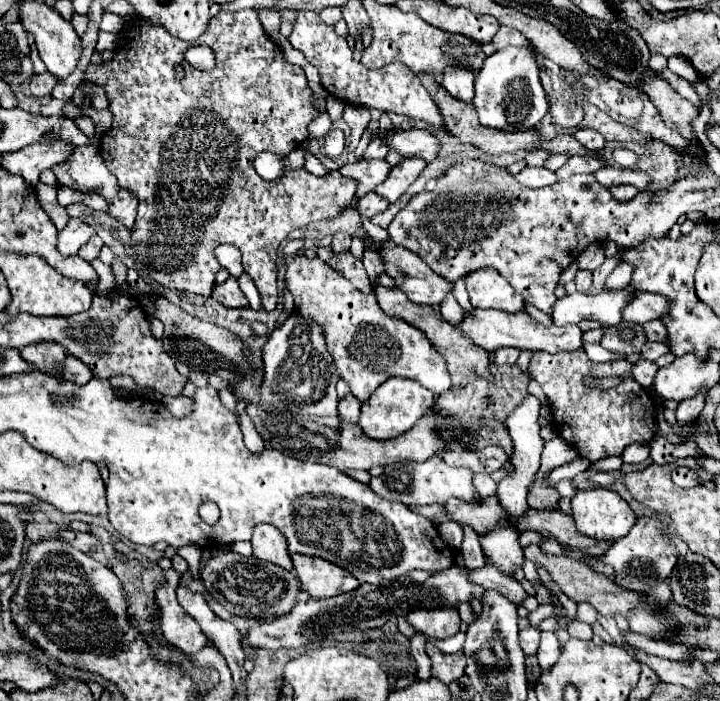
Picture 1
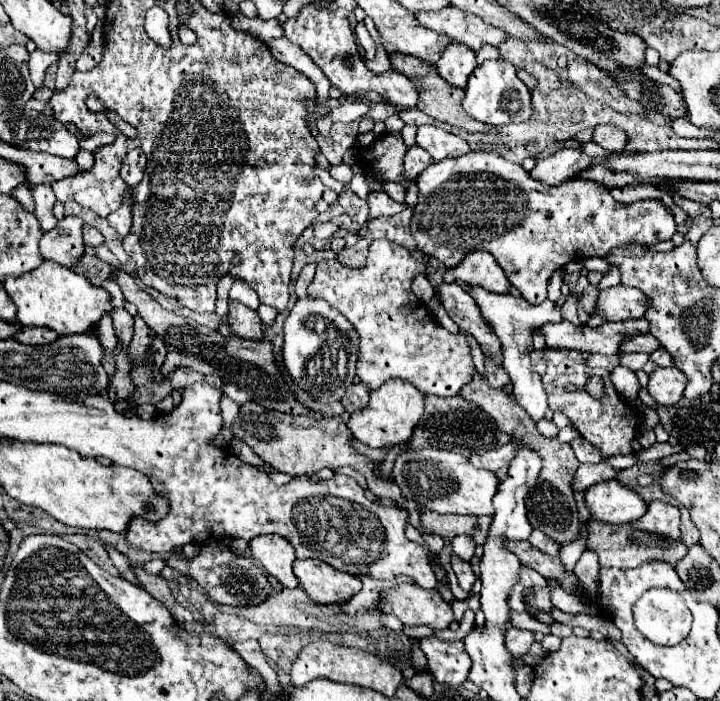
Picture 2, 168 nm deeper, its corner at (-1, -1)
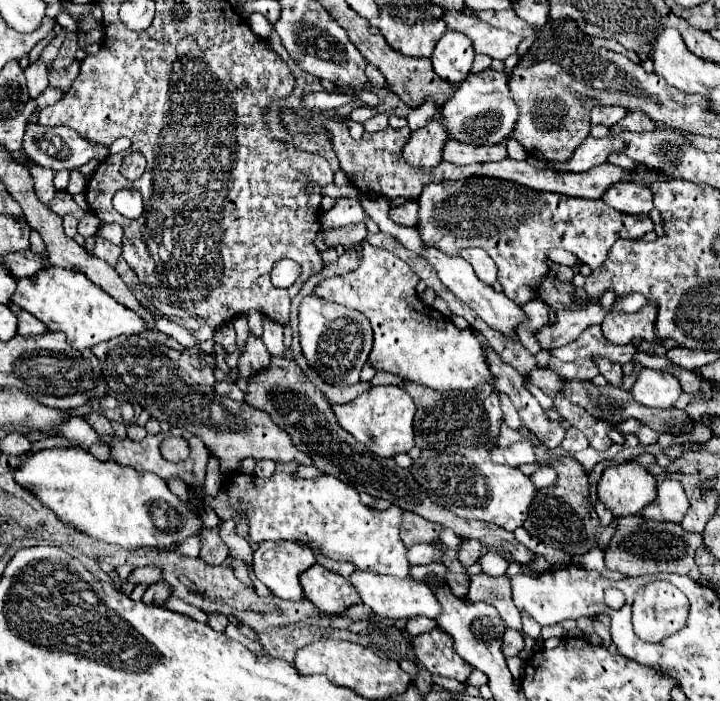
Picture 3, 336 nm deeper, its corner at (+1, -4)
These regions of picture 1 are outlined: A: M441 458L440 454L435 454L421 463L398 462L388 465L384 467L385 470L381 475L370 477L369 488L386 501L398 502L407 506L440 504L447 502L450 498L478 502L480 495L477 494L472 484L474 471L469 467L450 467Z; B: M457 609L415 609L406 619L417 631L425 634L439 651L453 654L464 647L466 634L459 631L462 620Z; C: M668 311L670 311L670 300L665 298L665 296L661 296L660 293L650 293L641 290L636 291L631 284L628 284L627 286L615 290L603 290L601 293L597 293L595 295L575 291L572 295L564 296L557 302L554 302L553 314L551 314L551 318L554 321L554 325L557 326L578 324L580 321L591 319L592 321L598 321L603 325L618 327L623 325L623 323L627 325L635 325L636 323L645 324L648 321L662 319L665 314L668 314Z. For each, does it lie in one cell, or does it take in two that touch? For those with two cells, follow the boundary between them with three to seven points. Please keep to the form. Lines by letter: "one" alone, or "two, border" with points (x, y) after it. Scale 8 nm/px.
A: one
B: two, border (459, 632), (443, 639), (428, 638)
C: two, border (636, 291), (629, 298), (621, 313), (623, 322)

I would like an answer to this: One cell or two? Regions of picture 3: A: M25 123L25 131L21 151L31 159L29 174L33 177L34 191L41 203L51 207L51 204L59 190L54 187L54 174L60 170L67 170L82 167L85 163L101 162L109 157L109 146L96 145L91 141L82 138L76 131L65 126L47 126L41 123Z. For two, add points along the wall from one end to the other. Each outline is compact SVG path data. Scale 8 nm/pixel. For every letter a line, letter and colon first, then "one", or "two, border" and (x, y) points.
A: two, border (31, 160), (43, 167), (55, 172)

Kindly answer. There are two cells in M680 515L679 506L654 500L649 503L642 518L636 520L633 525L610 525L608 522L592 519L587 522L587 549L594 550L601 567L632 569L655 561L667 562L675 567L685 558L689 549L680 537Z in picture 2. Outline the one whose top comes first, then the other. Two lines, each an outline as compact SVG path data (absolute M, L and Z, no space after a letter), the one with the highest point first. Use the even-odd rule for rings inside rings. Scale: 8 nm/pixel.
M654 500L649 503L642 518L633 523L633 527L657 537L667 537L668 540L677 541L681 539L680 515L679 506L662 500Z
M592 519L587 522L589 535L587 536L587 549L592 549L599 558L601 567L616 567L632 569L647 562L667 562L670 566L677 566L683 560L689 547L682 539L677 541L668 540L667 537L657 537L654 534L635 529L633 525L610 525L608 522L601 522Z

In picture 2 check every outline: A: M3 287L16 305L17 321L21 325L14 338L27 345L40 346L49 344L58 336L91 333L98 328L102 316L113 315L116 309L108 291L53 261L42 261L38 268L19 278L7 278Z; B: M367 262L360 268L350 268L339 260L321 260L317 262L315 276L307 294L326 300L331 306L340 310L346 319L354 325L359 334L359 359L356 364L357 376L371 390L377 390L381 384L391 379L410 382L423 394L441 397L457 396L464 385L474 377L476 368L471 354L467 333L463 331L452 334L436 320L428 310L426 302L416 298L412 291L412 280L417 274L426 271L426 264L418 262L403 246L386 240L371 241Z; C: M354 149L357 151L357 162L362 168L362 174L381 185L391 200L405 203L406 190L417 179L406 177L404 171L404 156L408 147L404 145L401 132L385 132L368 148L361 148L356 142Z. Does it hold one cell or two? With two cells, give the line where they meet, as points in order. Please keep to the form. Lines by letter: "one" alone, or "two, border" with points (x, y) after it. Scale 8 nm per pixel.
A: two, border (21, 325), (42, 325), (59, 335)
B: one
C: two, border (381, 185), (384, 182), (394, 182), (401, 184), (406, 189)

